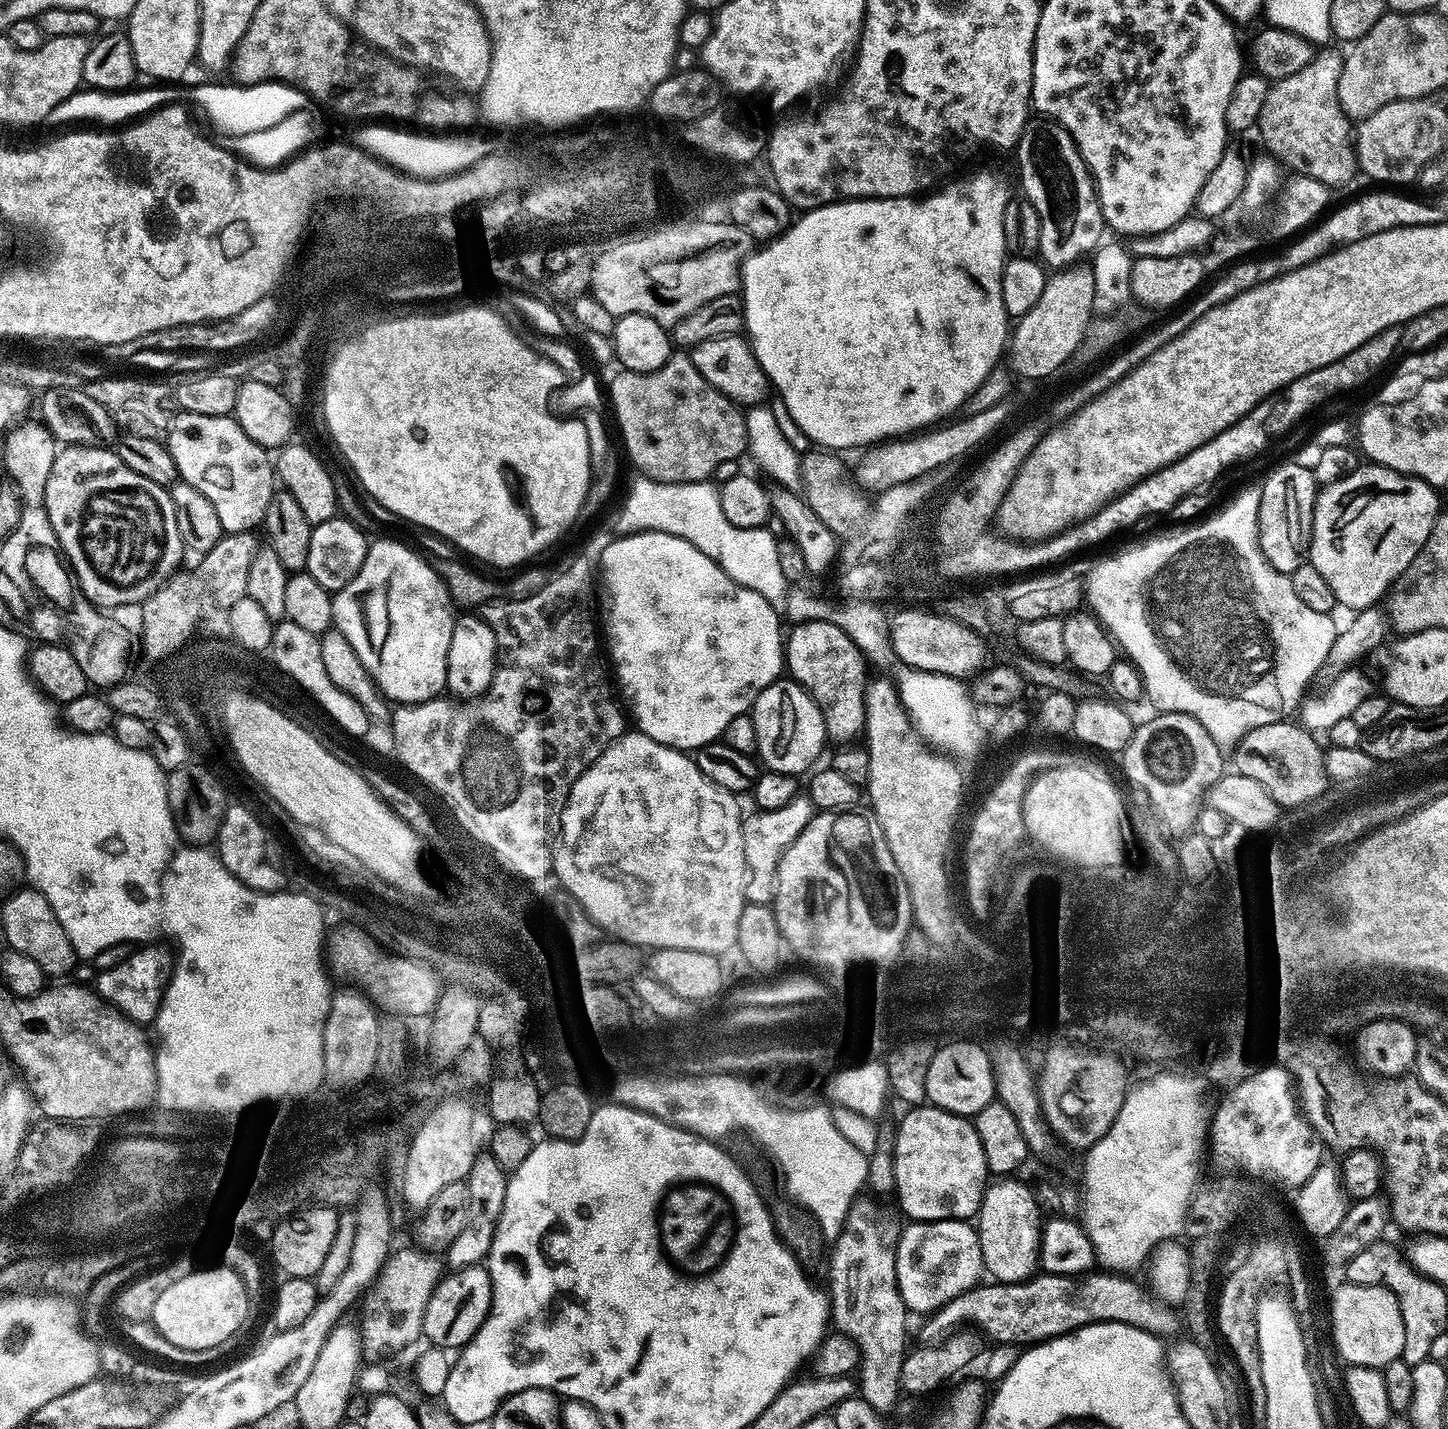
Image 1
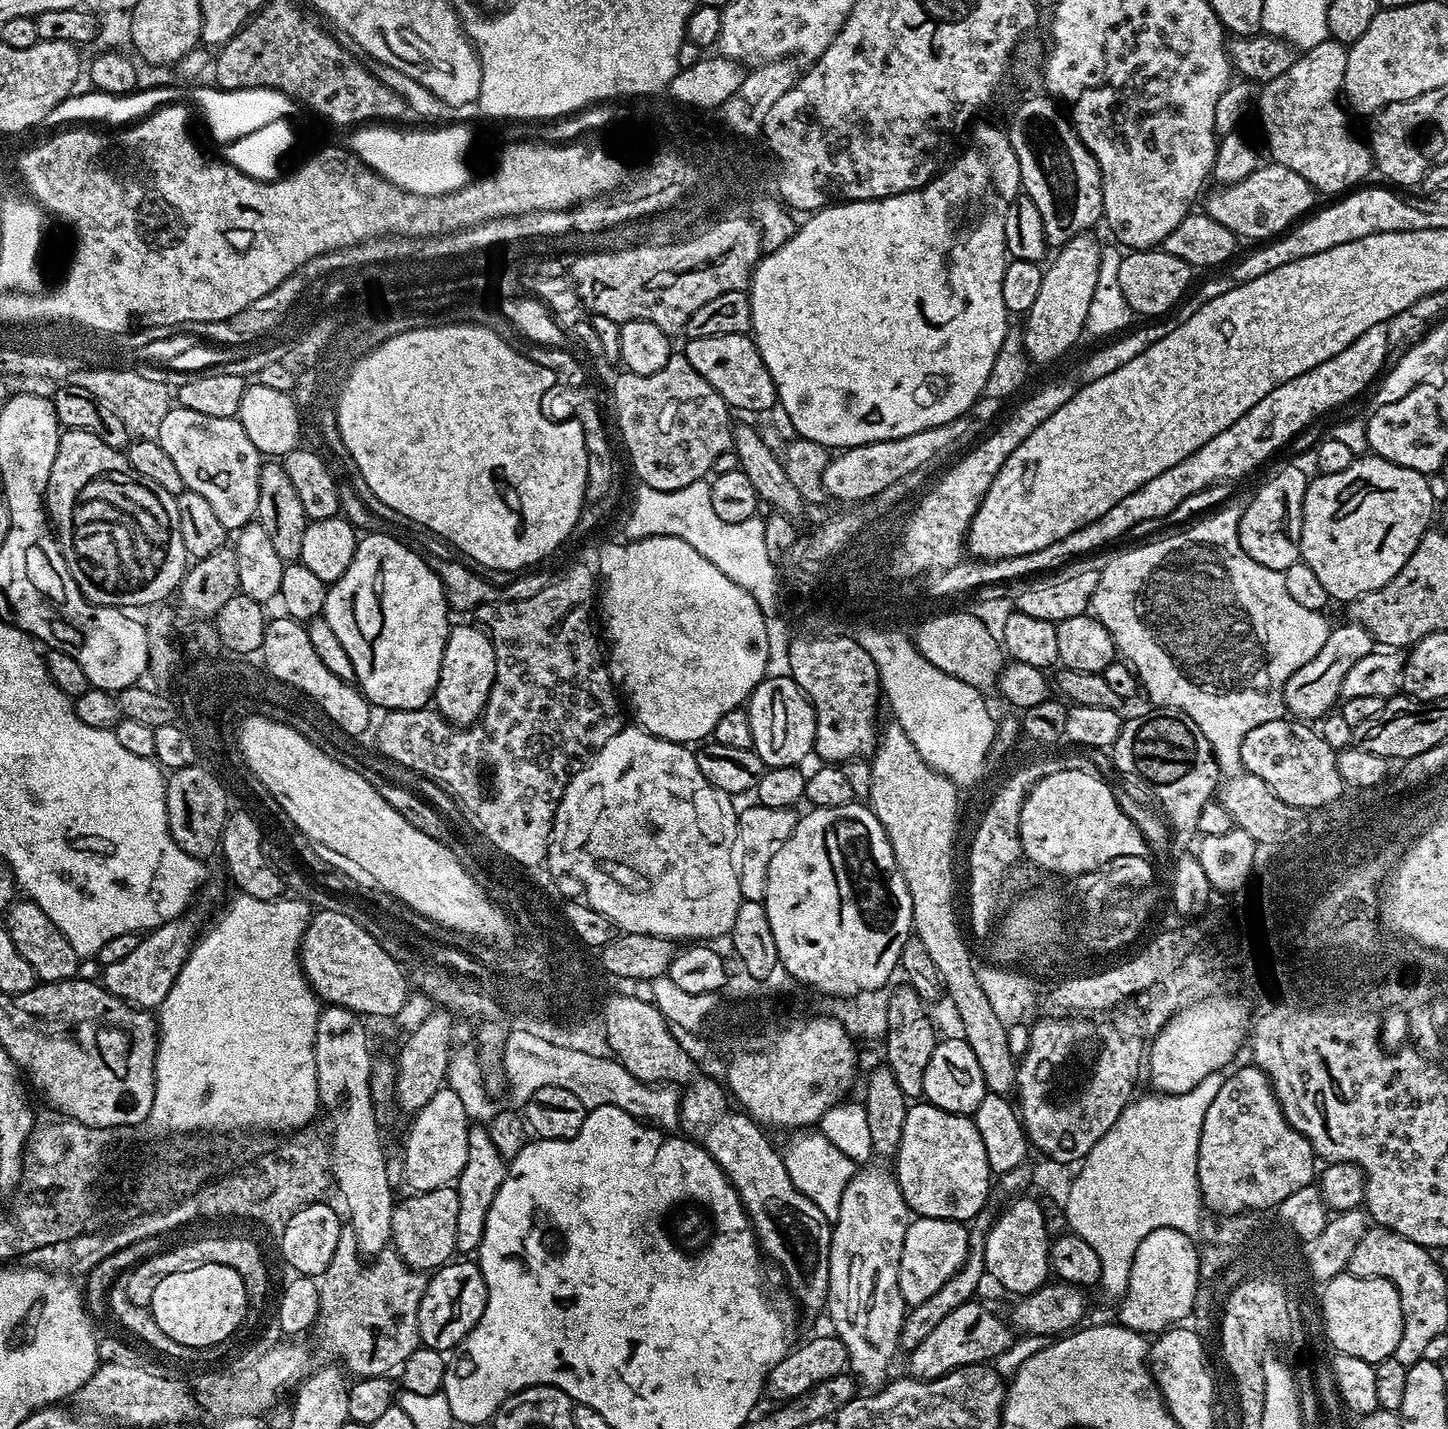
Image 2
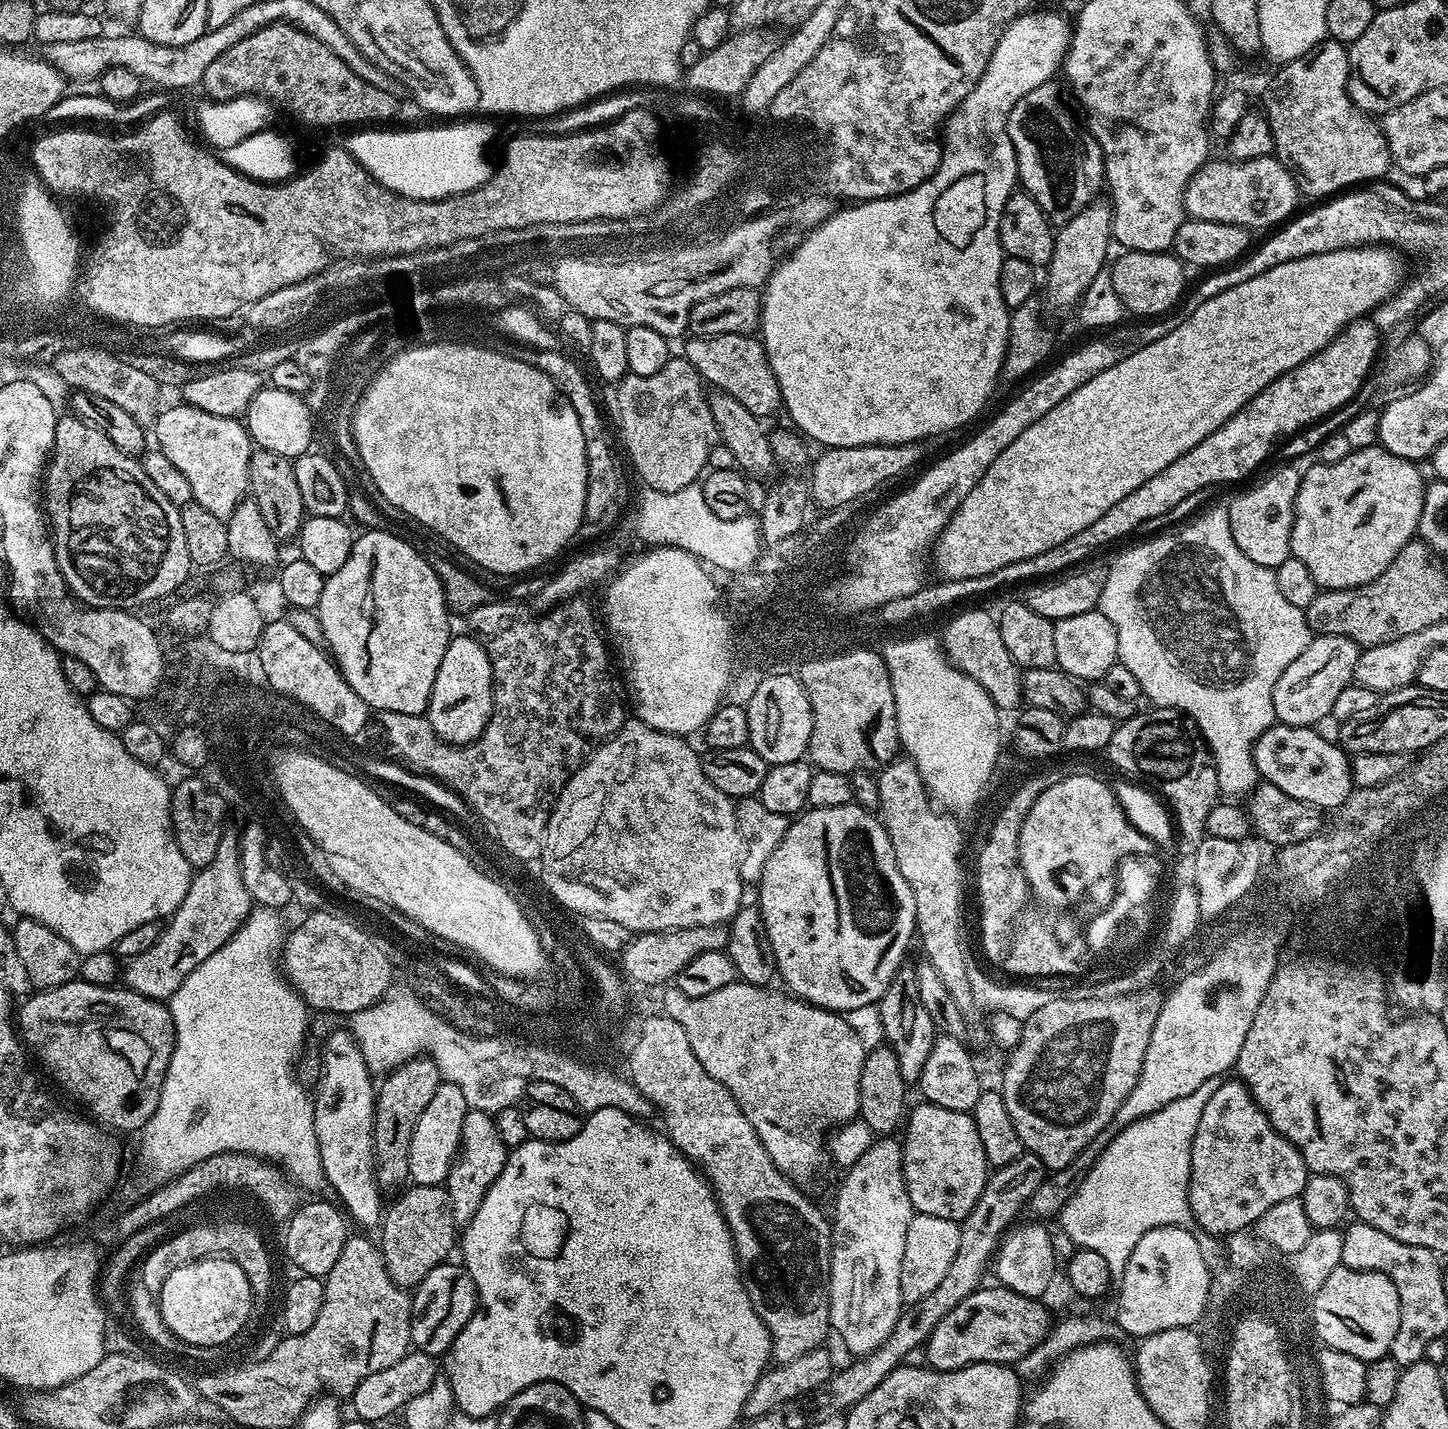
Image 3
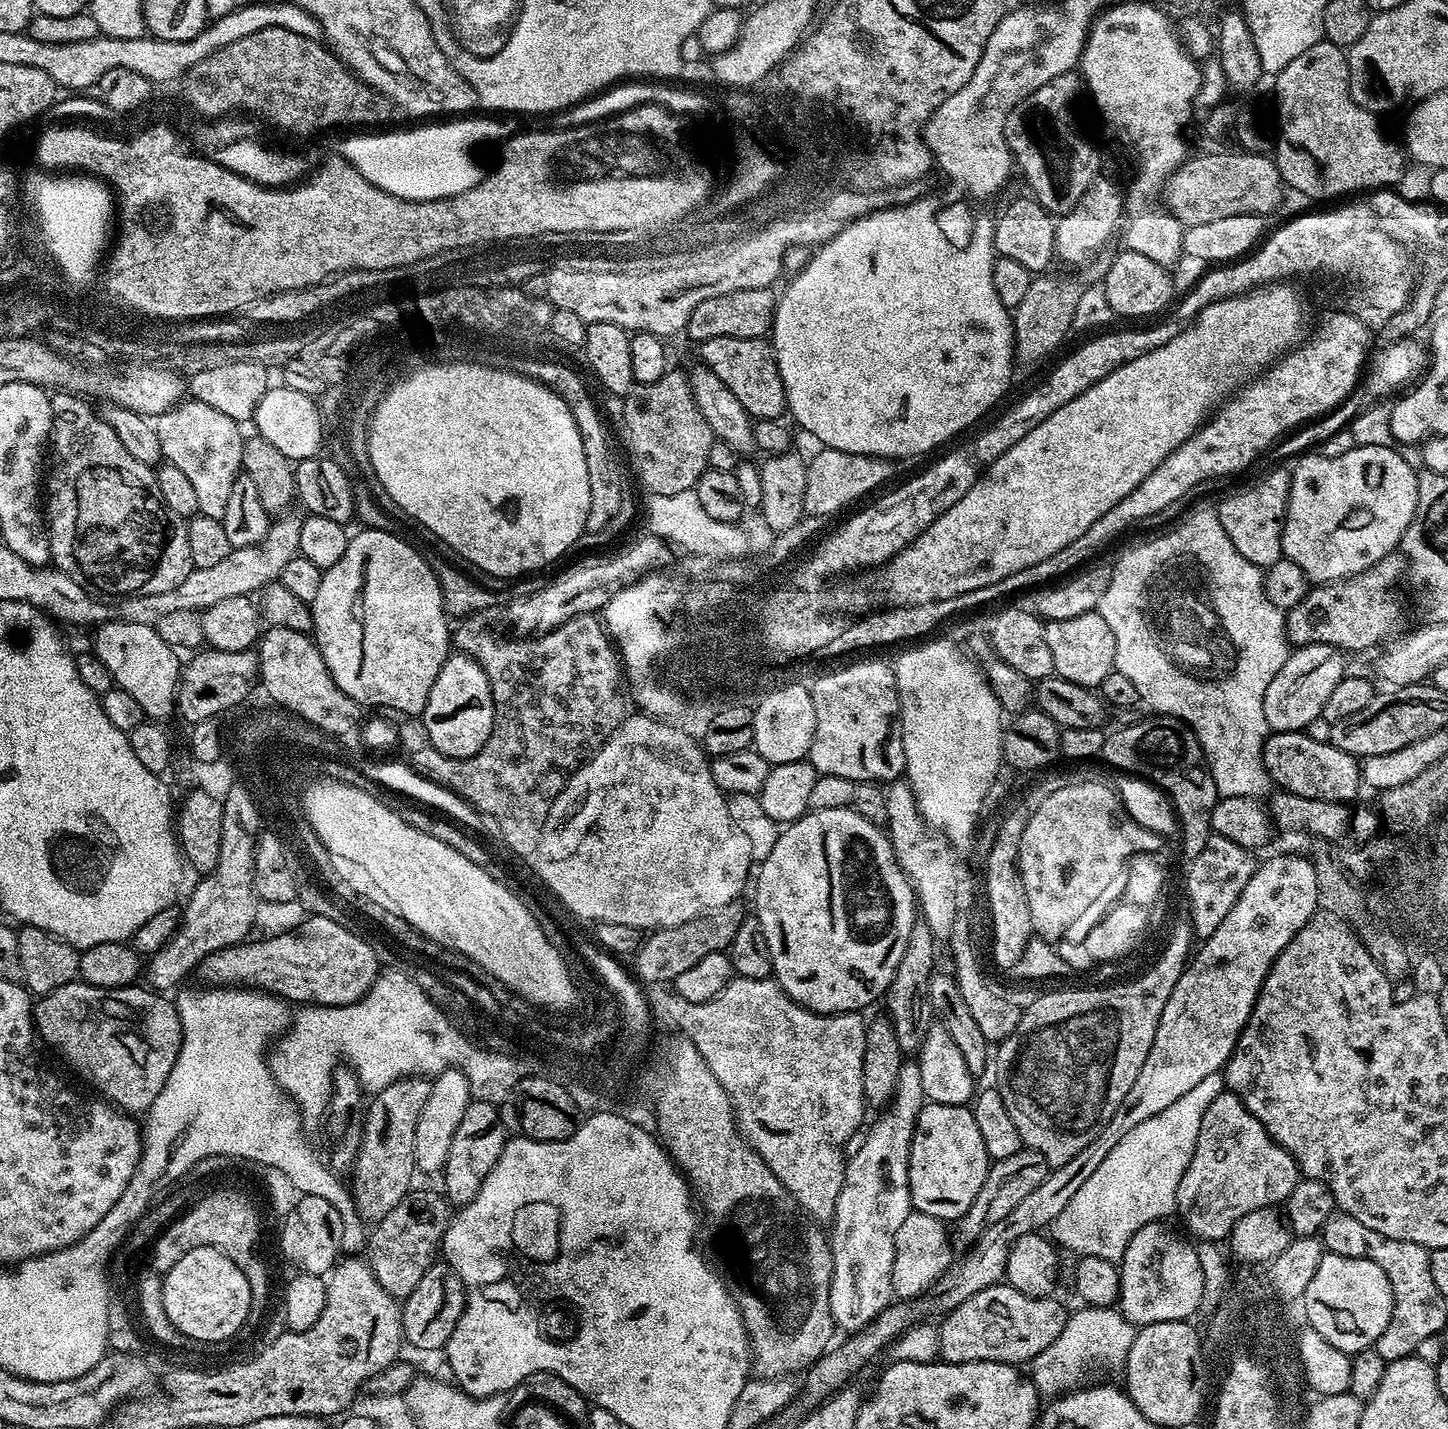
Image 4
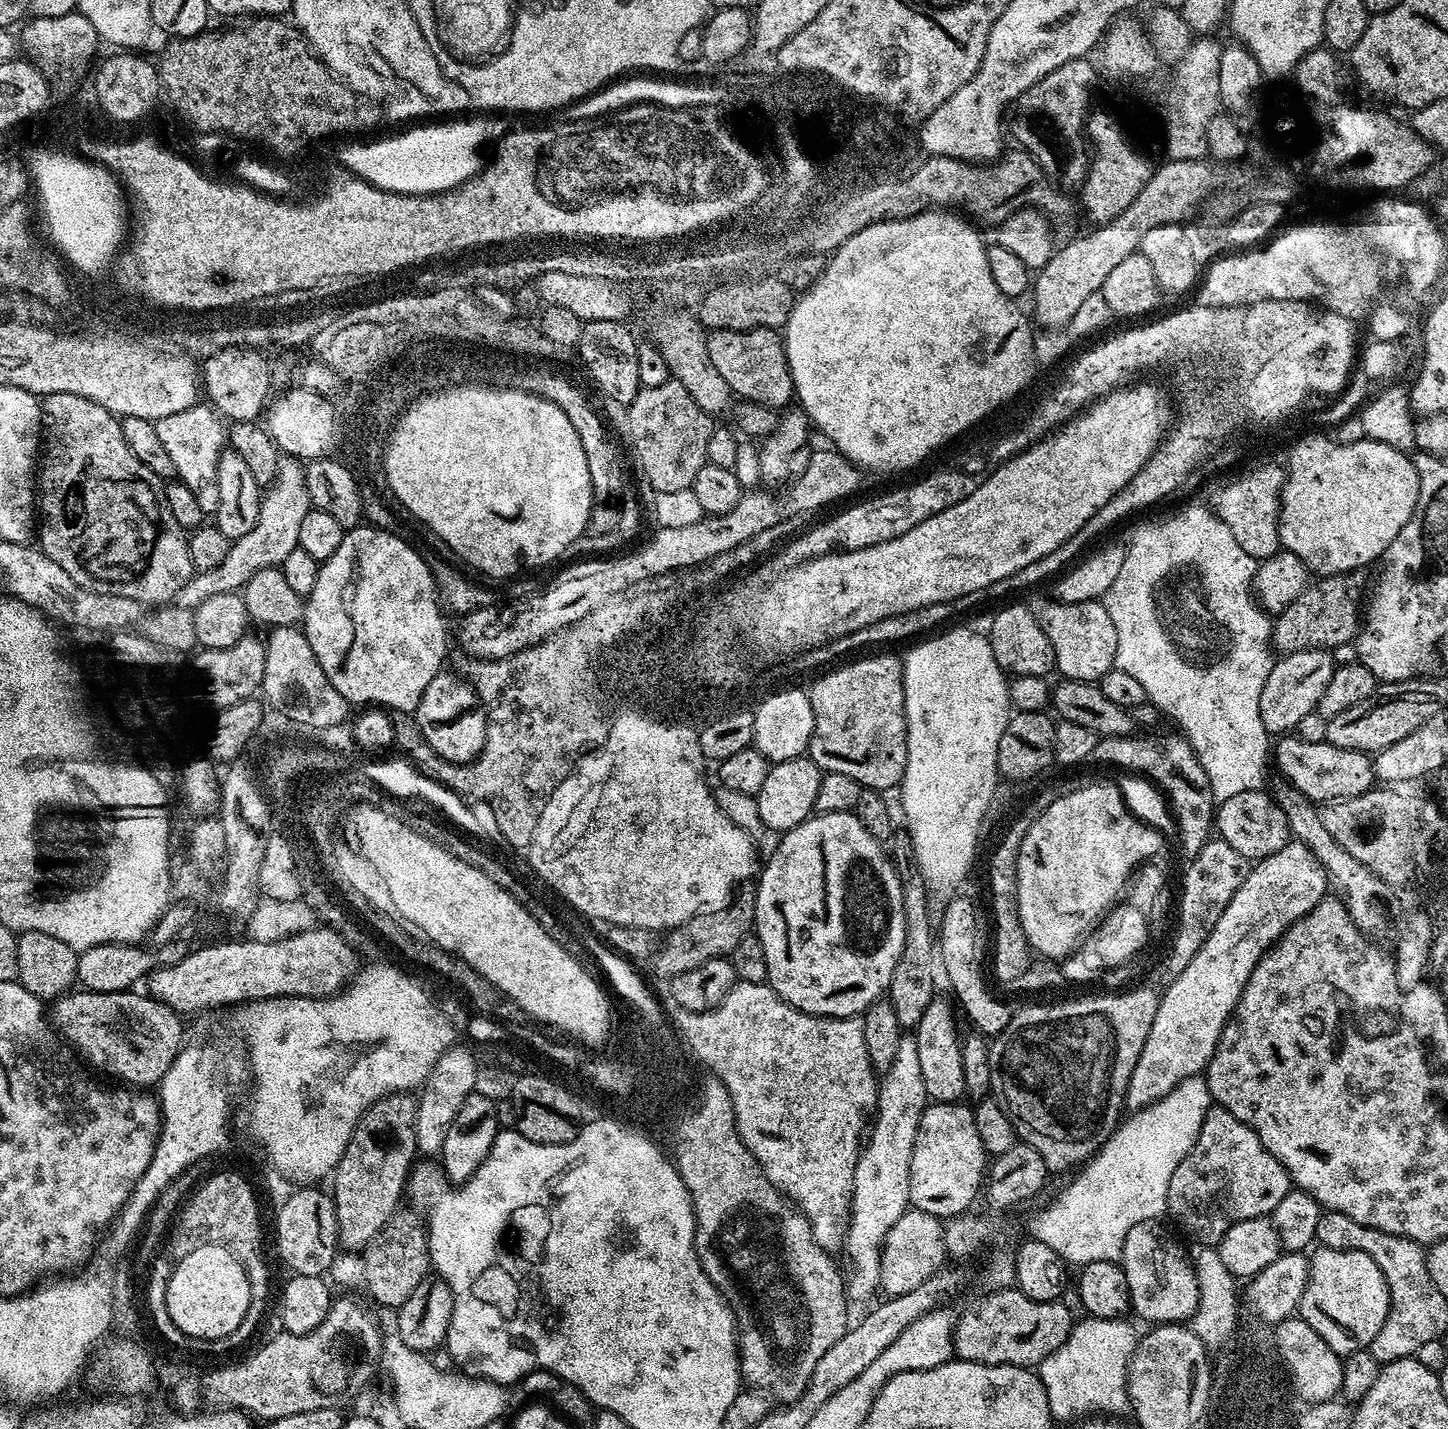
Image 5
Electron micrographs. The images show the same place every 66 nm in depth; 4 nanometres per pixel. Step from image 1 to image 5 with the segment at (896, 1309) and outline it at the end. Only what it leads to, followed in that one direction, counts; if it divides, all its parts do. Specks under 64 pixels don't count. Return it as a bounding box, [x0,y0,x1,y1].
[842,1034,929,1297]

